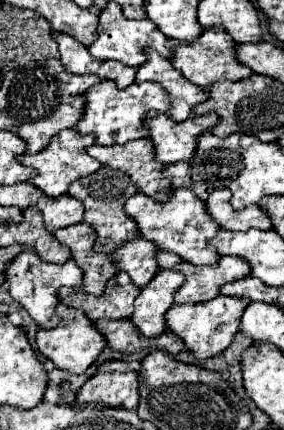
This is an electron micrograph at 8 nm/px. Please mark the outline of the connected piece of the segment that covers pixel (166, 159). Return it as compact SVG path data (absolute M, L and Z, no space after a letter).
M216 113L198 117L184 123L176 123L168 115L156 115L148 119L150 127L150 139L156 147L156 159L160 163L178 163L178 161L190 161L196 155L196 139L202 133L212 131L220 123L220 117Z

